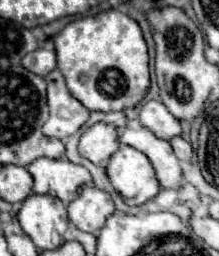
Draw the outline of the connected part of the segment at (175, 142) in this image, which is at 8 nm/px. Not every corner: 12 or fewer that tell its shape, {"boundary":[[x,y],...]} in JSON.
{"boundary":[[181,136],[169,140],[175,156],[189,162],[191,144]]}

